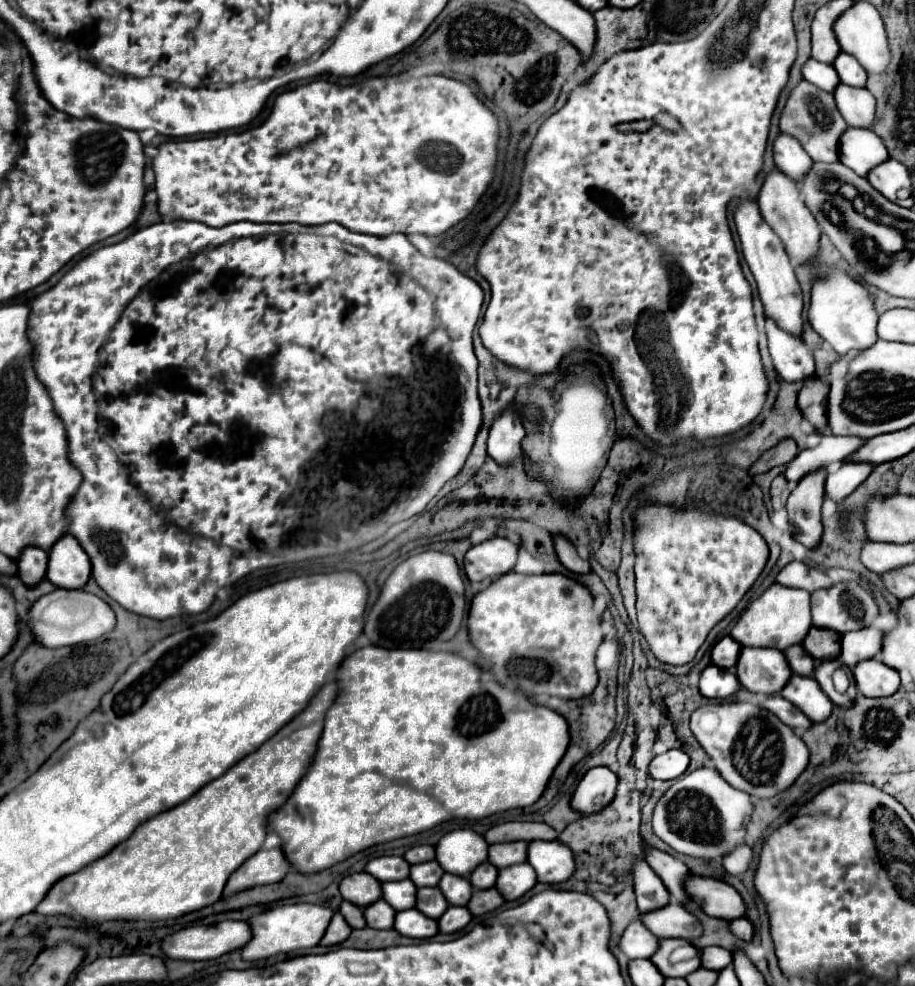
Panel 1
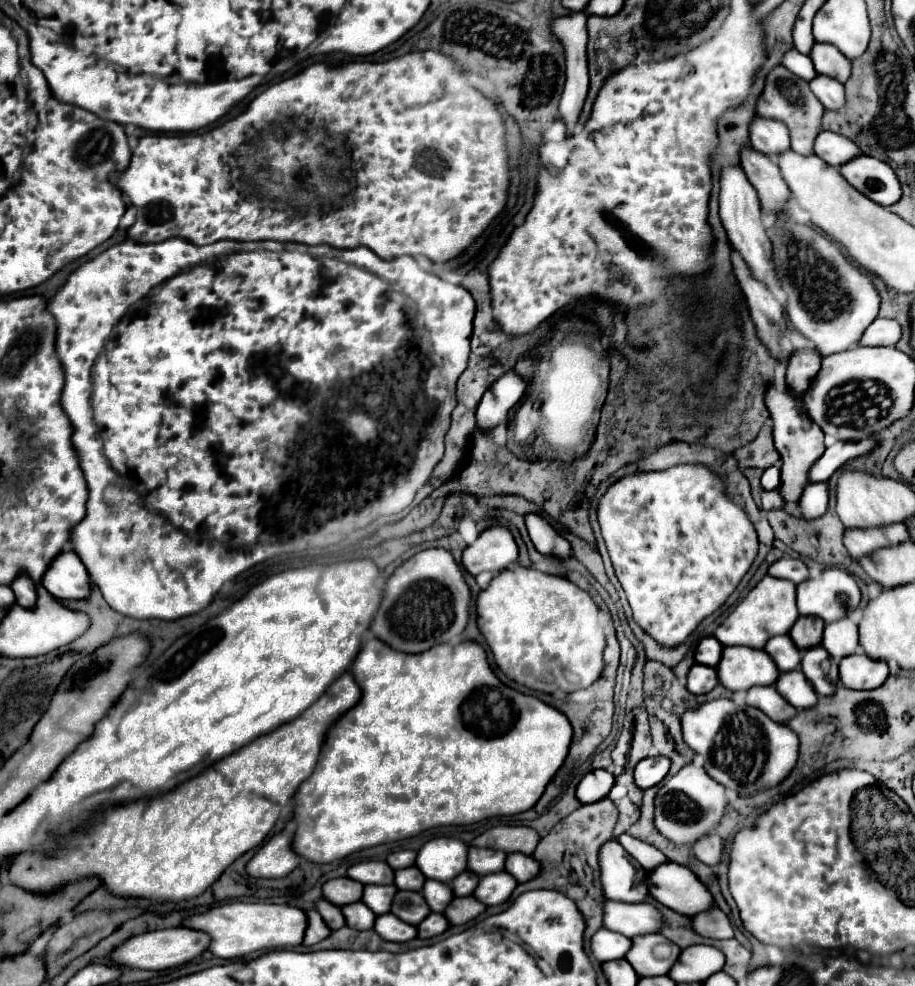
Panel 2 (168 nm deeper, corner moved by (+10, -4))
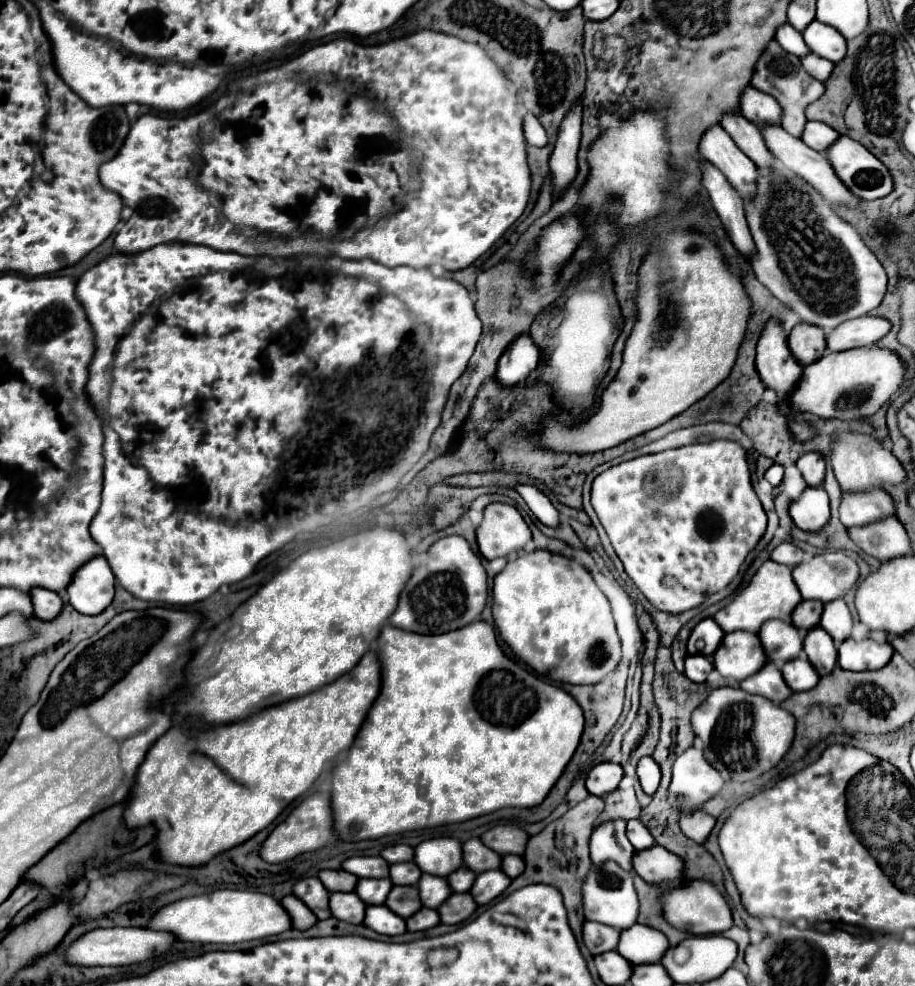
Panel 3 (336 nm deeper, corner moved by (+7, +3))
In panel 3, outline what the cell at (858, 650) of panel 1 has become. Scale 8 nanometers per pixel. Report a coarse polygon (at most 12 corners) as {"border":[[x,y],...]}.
{"border":[[845,601],[825,603],[819,625],[839,647],[851,635]]}

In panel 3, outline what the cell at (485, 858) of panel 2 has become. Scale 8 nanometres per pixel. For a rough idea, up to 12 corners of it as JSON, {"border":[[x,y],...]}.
{"border":[[477,837],[463,843],[463,863],[477,875],[501,869],[499,853]]}

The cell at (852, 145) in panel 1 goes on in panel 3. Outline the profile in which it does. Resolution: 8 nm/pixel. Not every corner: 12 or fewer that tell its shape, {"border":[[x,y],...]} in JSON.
{"border":[[807,121],[801,141],[825,151],[839,135],[825,123]]}

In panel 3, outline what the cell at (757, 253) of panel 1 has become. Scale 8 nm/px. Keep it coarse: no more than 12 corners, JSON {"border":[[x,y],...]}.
{"border":[[721,125],[701,137],[699,153],[745,201],[757,187],[757,165]]}

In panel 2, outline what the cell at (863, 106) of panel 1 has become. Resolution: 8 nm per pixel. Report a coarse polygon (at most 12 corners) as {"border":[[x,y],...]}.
{"border":[[816,76],[810,90],[826,110],[846,104],[844,86],[834,78]]}

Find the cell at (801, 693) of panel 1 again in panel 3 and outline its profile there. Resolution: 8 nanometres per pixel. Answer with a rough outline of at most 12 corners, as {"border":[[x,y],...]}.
{"border":[[805,657],[787,661],[781,669],[791,691],[817,685],[817,671]]}

